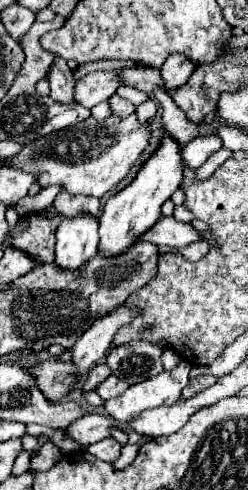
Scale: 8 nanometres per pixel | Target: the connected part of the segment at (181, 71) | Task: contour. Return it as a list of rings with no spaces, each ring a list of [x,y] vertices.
[[[172,53],[160,69],[162,79],[166,83],[166,89],[182,87],[184,81],[188,81],[188,77],[192,75],[192,71],[194,71],[192,61],[188,61],[188,57],[184,57],[182,53]]]

